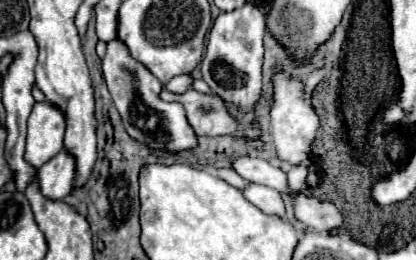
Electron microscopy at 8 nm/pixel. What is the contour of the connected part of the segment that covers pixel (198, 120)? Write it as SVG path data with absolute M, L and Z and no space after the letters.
M168 89L162 91L162 97L166 101L178 101L186 109L186 117L190 125L194 127L196 135L240 135L248 139L258 137L258 125L256 121L248 127L238 125L222 105L222 99L218 95L200 95L198 91L190 89L186 93L170 93Z

